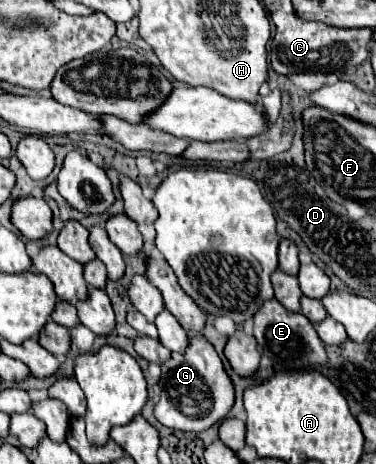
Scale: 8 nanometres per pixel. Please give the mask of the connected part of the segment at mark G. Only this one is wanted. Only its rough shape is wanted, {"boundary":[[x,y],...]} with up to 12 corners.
{"boundary":[[202,333],[160,365],[156,419],[204,431],[234,387]]}

